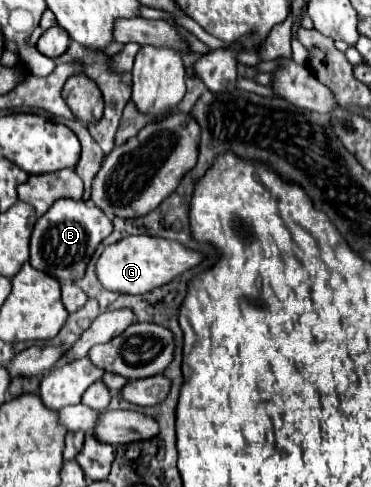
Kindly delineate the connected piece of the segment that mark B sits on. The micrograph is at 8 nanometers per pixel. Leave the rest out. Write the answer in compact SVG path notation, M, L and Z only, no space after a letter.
M60 198L50 210L36 220L36 226L30 236L30 264L42 272L48 272L54 278L72 282L84 276L86 264L96 250L96 246L112 232L112 222L108 216L82 200Z

